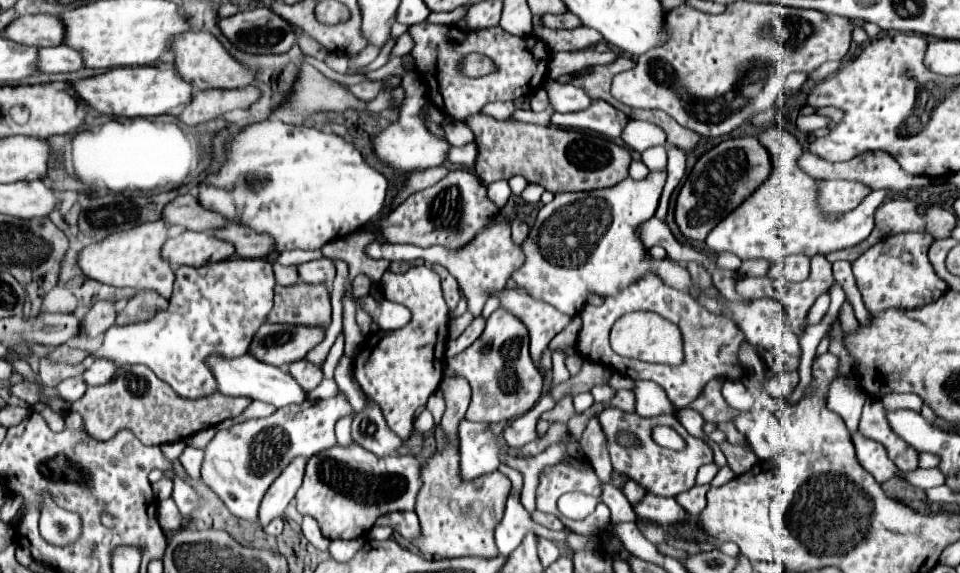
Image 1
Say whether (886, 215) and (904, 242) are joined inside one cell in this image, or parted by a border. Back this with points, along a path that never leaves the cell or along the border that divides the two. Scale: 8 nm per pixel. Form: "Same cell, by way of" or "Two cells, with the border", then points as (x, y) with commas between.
Two cells, with the border (852, 264), (863, 253), (873, 248), (873, 245), (880, 244), (887, 237), (897, 236), (899, 233), (925, 231)

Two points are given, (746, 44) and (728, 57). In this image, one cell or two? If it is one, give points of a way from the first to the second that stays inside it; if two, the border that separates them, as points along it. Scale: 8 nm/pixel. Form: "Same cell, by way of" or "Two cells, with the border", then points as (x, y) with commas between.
Same cell, by way of (737, 49)

